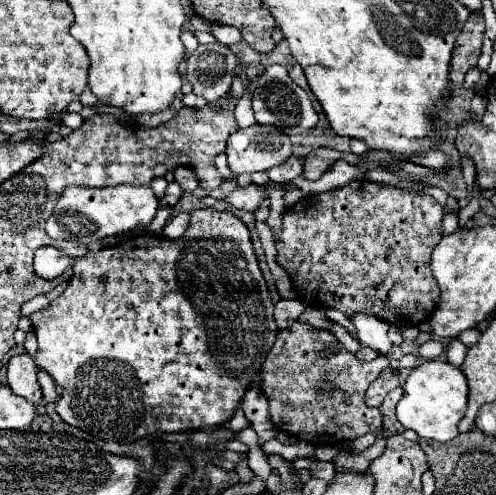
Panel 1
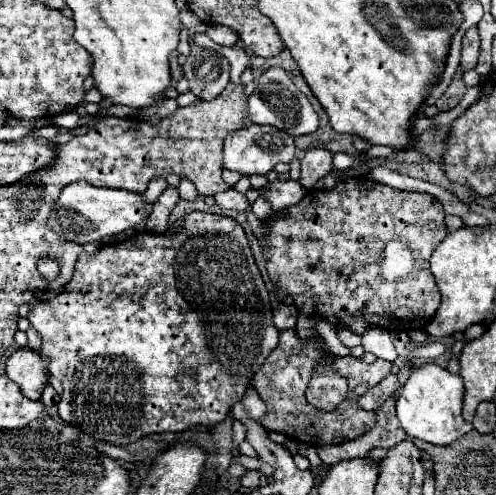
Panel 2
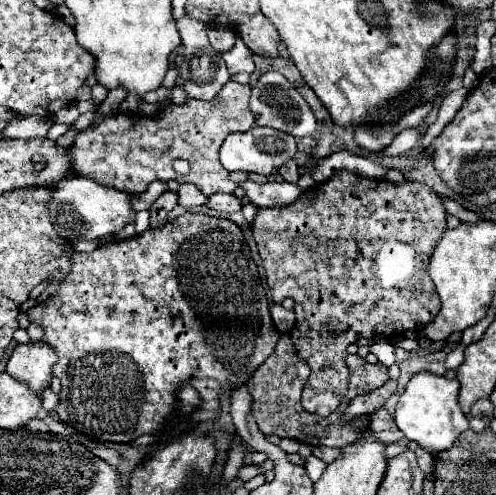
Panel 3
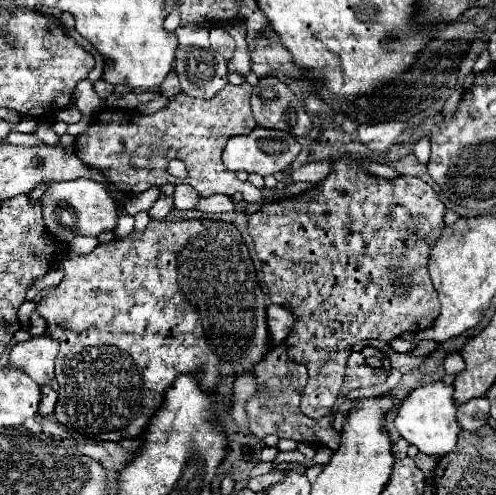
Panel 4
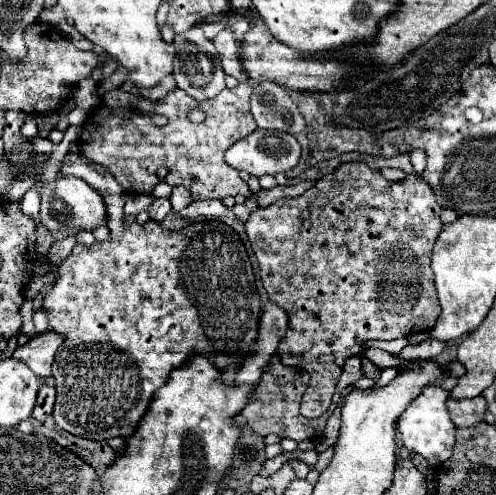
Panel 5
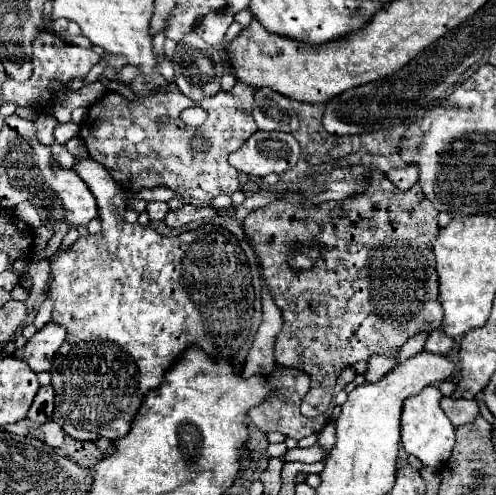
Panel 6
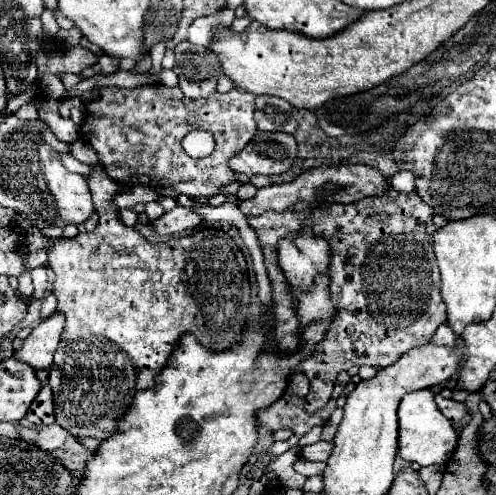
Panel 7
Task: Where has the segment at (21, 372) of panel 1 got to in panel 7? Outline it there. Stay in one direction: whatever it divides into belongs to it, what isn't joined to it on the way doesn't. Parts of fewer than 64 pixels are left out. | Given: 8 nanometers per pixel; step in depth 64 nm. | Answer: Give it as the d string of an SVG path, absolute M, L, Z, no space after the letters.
M54 312L30 332L30 336L24 340L22 348L14 352L14 356L30 364L34 370L50 368L62 330L64 330L64 316L60 312Z

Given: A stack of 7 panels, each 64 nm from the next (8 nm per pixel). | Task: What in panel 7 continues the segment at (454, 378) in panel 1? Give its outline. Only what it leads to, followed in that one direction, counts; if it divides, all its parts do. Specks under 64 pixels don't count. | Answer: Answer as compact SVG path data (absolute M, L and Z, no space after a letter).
M418 390L406 394L398 406L398 456L406 462L418 462L420 466L446 464L456 448L456 432L452 422L444 418L434 402L432 390Z

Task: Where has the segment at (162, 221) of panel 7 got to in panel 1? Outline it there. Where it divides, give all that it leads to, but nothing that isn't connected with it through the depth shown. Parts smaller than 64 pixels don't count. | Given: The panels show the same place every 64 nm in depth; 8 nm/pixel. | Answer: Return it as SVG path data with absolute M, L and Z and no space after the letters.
M250 184L250 186L246 186L246 188L236 188L236 190L232 190L232 192L230 192L228 196L224 196L222 200L224 200L226 204L234 206L234 208L242 208L242 210L254 212L254 210L260 206L260 202L262 202L264 196L266 196L266 190L264 190L262 186Z

